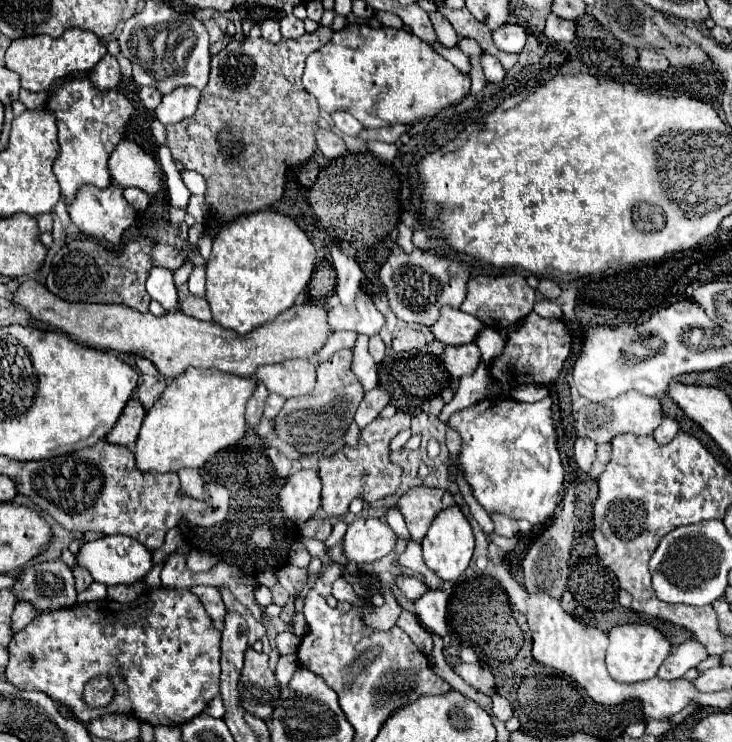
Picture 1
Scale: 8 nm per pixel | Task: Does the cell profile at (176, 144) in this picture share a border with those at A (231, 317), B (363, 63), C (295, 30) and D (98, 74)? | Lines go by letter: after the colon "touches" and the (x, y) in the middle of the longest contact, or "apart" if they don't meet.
A: touches (248, 213)
B: touches (302, 74)
C: touches (294, 38)
D: apart

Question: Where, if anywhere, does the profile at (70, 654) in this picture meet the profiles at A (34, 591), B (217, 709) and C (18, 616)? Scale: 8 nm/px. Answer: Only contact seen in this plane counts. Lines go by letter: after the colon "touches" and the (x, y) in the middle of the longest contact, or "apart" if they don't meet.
A: touches (57, 609)
B: touches (210, 700)
C: touches (24, 626)

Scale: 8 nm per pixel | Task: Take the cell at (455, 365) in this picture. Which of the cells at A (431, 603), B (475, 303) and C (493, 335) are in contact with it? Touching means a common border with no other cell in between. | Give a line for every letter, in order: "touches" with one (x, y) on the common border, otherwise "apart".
A: apart
B: apart
C: touches (479, 350)

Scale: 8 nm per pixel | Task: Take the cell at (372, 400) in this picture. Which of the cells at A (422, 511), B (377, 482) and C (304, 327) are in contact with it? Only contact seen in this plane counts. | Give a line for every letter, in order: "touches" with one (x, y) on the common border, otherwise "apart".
A: apart
B: touches (369, 423)
C: apart

